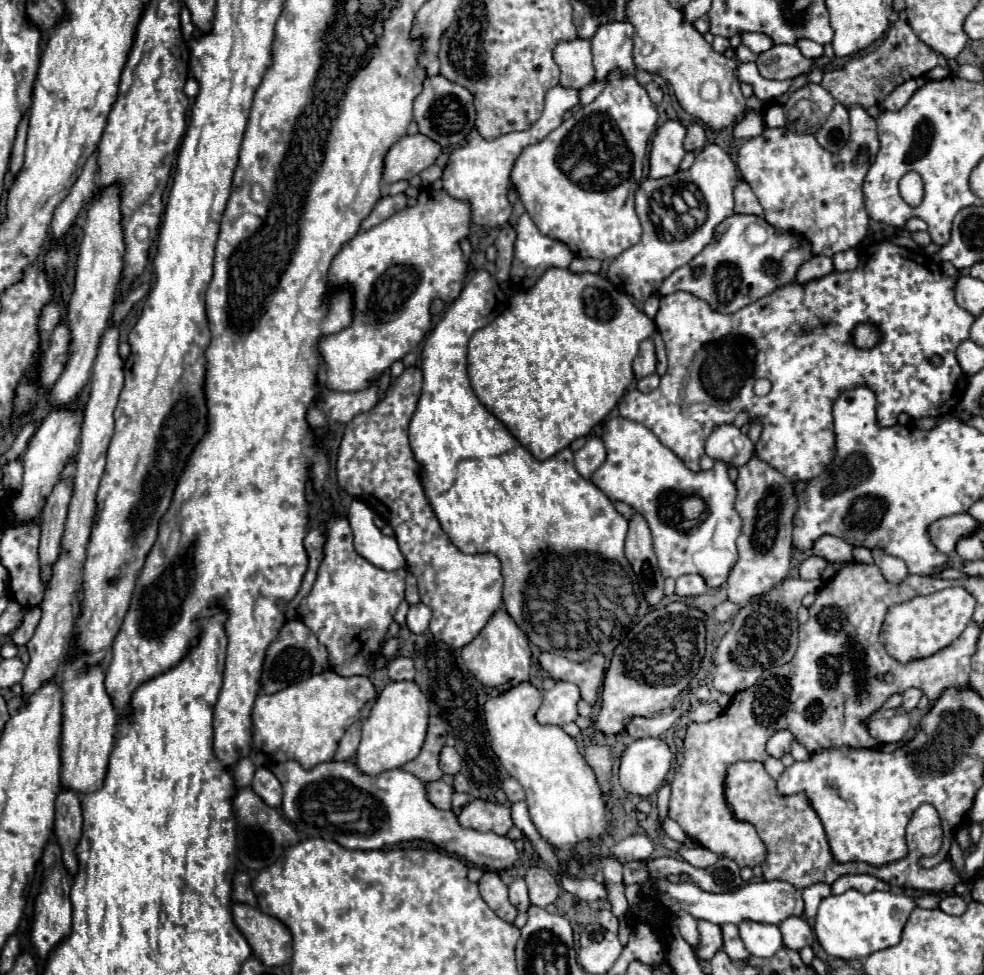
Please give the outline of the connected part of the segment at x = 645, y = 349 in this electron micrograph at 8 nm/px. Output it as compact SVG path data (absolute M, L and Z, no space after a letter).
M644 340L640 344L640 352L634 360L634 374L636 378L646 378L656 372L656 354L654 354L654 342Z

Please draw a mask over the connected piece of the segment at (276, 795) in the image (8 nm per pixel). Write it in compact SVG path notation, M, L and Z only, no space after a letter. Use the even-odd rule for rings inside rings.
M268 768L256 770L254 780L252 780L252 790L256 790L256 794L260 794L260 798L272 808L278 808L282 804L280 782Z

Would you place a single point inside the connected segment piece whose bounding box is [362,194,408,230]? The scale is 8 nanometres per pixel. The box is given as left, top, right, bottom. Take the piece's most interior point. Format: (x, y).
(387, 205)

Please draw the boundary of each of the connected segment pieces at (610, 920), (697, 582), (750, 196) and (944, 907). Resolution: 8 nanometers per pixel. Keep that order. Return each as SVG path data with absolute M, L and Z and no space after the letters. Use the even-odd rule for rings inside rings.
M600 910L600 912L598 912L598 922L600 922L604 928L612 930L614 934L618 934L620 922L618 922L618 918L612 914L612 910Z
M686 574L686 576L680 576L676 580L676 594L680 598L688 598L688 596L700 596L706 592L706 582L700 574Z
M740 180L736 190L734 190L734 200L736 200L736 206L734 206L734 212L736 214L754 214L754 216L762 216L762 206L756 198L756 194L752 192L752 188Z
M948 894L948 896L944 896L942 900L940 900L940 906L938 906L942 912L946 912L946 914L962 914L964 910L966 910L966 902L960 898L960 896L956 896L956 894Z

